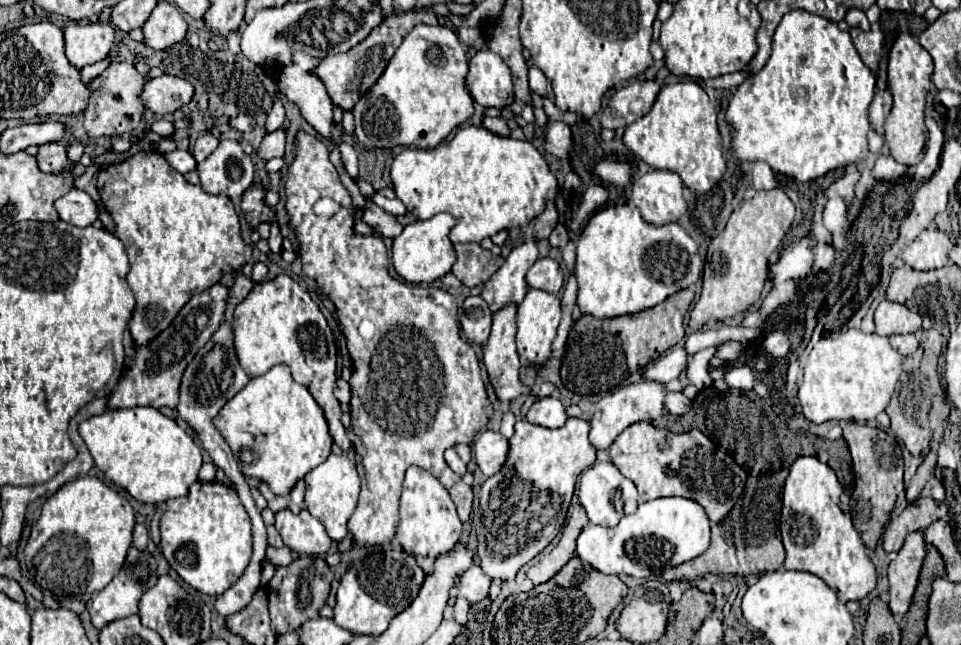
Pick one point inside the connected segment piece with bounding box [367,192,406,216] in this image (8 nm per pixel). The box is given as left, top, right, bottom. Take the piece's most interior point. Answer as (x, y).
(396, 207)

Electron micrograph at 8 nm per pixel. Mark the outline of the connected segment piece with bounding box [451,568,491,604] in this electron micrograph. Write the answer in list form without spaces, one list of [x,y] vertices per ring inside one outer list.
[[[467,570],[467,574],[461,578],[461,586],[451,590],[451,596],[465,596],[471,604],[483,600],[488,596],[488,587],[491,579],[481,570]]]

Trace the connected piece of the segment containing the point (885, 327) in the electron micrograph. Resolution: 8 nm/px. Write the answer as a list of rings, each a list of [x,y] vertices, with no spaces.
[[[883,300],[875,310],[875,332],[879,336],[891,334],[913,334],[921,330],[921,316],[911,312],[907,306]]]

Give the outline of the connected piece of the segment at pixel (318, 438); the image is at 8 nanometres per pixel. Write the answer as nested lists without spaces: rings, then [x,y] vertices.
[[[287,364],[273,366],[267,374],[251,378],[215,416],[215,426],[231,446],[243,476],[269,484],[273,494],[289,494],[297,480],[305,478],[331,454],[333,438],[321,406],[309,390],[291,378]]]

